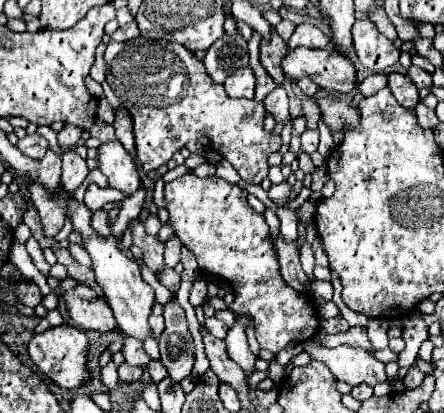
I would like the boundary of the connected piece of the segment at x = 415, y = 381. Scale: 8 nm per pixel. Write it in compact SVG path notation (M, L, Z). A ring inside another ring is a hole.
M411 365L411 367L409 367L409 373L407 373L405 379L403 379L405 389L415 389L415 387L419 387L421 381L423 381L423 377L425 377L425 375L417 369L417 365Z

